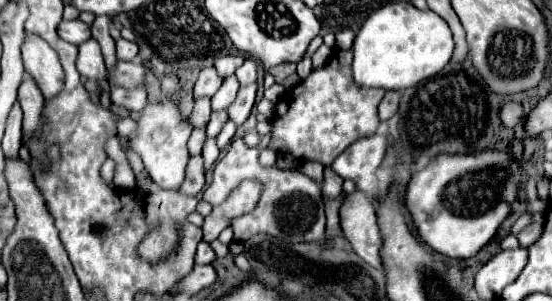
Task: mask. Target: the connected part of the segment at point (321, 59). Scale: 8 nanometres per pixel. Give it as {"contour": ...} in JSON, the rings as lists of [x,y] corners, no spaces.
{"contour":[[[321,46],[315,54],[313,54],[313,66],[315,68],[321,68],[321,66],[325,66],[327,64],[327,60],[331,58],[331,54],[333,54],[333,48],[329,48],[329,46]]]}

